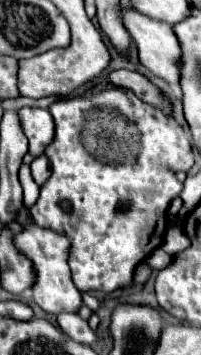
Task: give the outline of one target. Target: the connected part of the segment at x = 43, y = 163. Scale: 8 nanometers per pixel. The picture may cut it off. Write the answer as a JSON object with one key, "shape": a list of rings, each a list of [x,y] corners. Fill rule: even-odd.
{"shape":[[[45,154],[37,156],[33,162],[31,162],[31,174],[33,174],[33,180],[41,186],[49,176],[51,176],[51,168],[49,168],[49,158],[45,158]]]}

